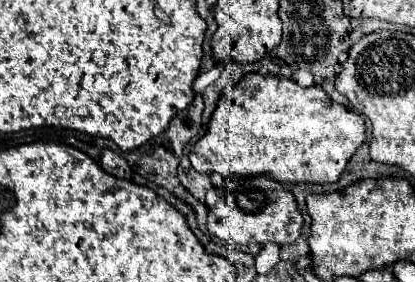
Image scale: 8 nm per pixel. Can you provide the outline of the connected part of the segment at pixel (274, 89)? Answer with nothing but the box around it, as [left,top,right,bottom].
[191,73,365,183]

